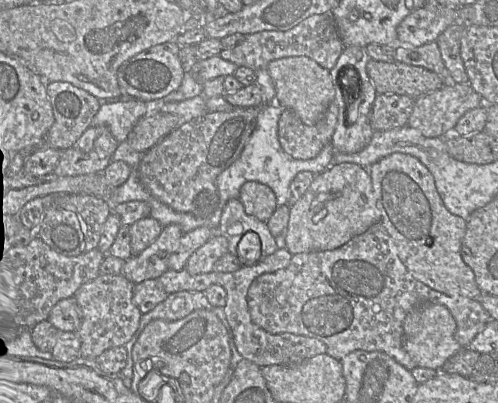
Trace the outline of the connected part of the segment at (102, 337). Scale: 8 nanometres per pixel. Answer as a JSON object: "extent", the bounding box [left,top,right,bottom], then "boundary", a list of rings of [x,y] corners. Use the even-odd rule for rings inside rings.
{"extent":[74,274,142,360],"boundary":[[[99,274],[95,279],[81,285],[74,293],[80,311],[80,326],[75,331],[77,333],[80,349],[79,357],[94,360],[104,350],[124,346],[136,332],[142,313],[132,301],[134,284],[123,275]]]}

